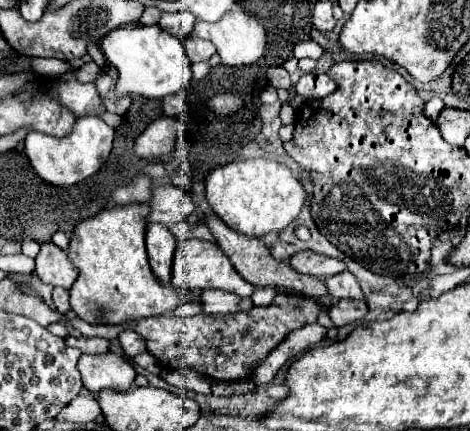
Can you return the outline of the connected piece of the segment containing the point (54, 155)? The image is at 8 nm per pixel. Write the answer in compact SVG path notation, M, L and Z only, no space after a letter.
M99 116L77 118L73 130L63 138L55 138L39 130L31 130L25 138L25 152L31 166L45 182L51 182L55 186L73 186L93 176L101 168L101 164L109 158L111 146L113 146L113 128L107 126Z

